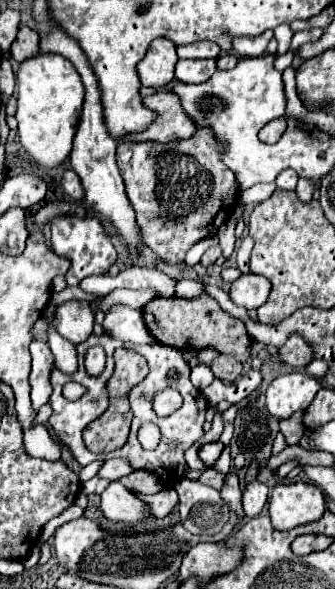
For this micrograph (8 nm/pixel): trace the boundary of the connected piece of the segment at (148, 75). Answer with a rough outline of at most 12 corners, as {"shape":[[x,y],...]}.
{"shape":[[154,39],[138,63],[144,87],[166,87],[174,81],[176,47]]}

